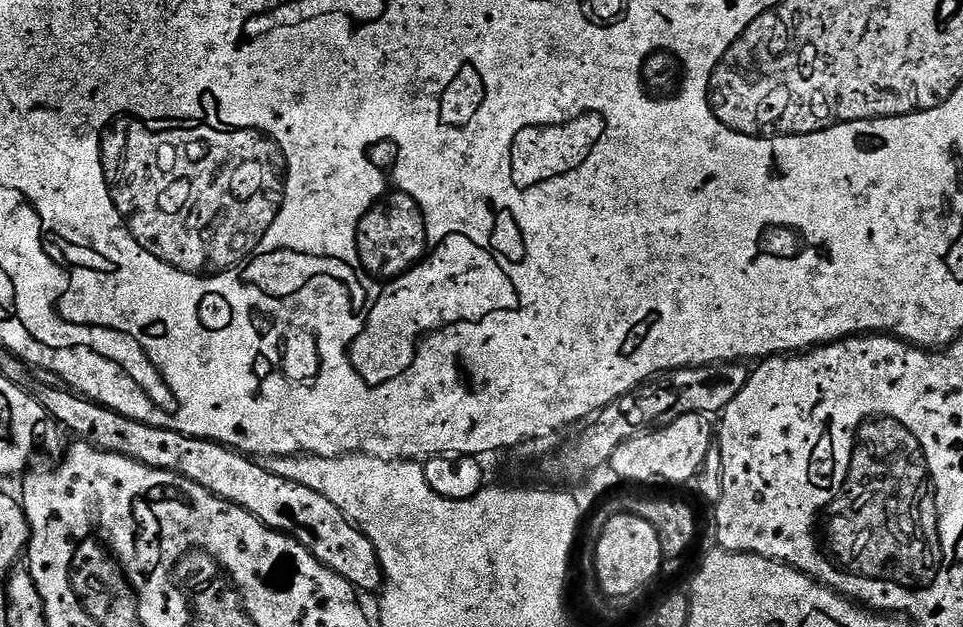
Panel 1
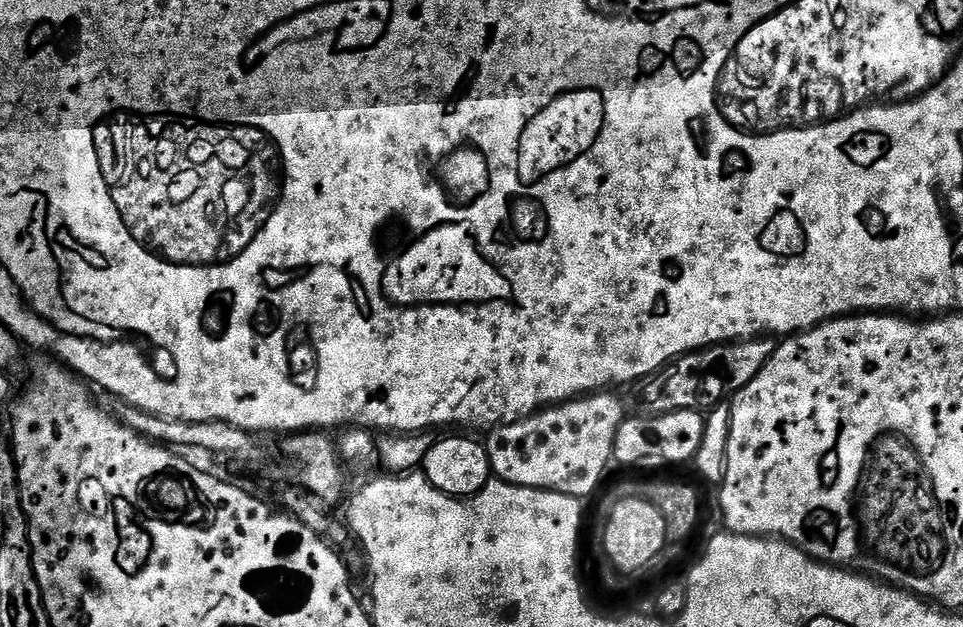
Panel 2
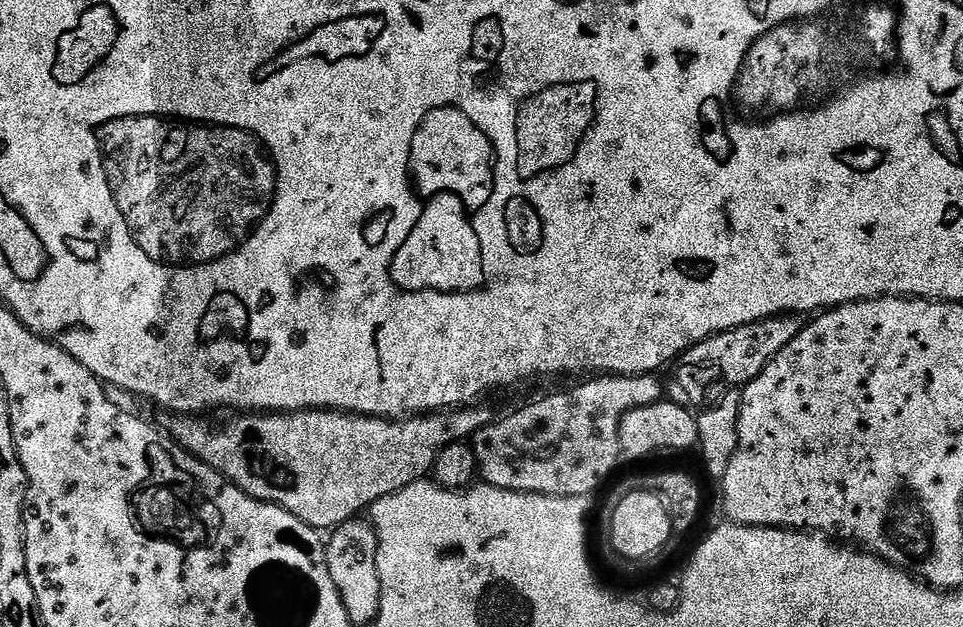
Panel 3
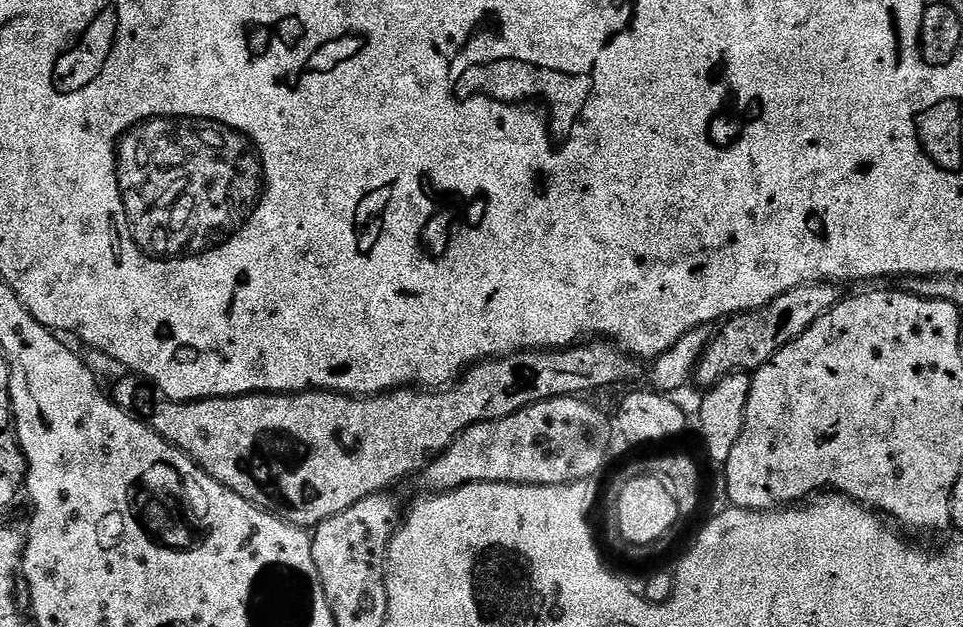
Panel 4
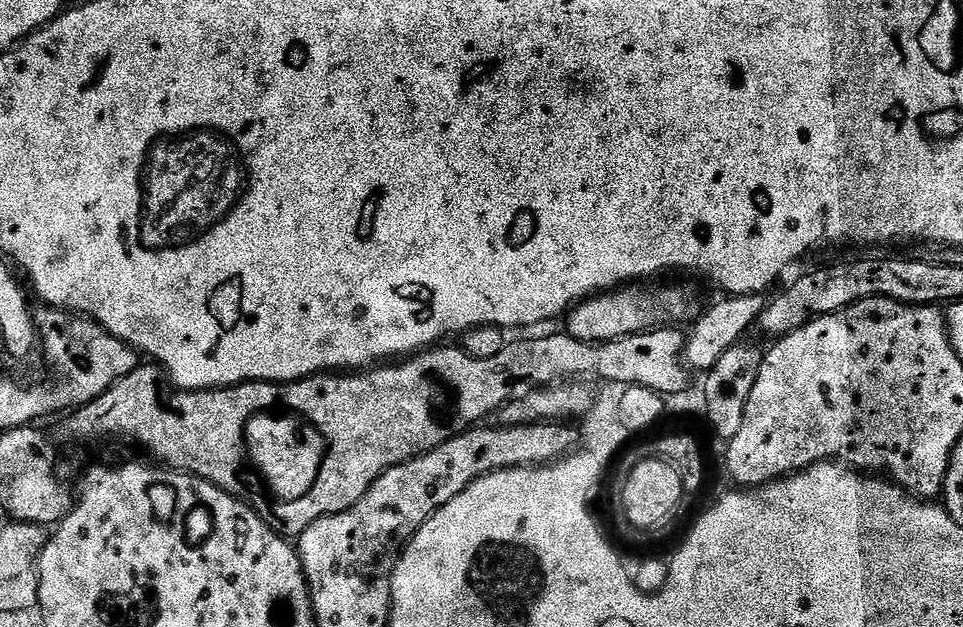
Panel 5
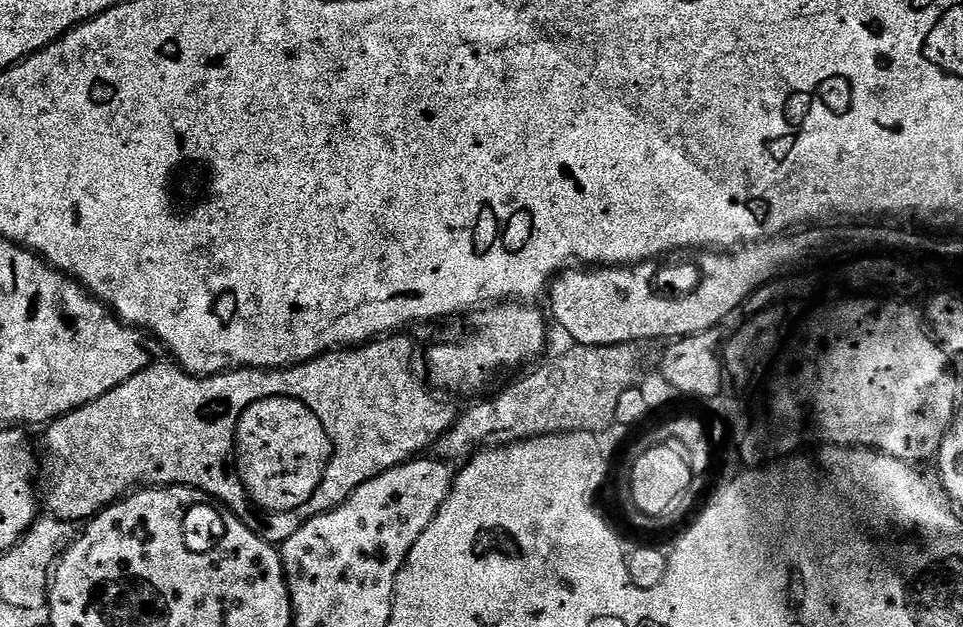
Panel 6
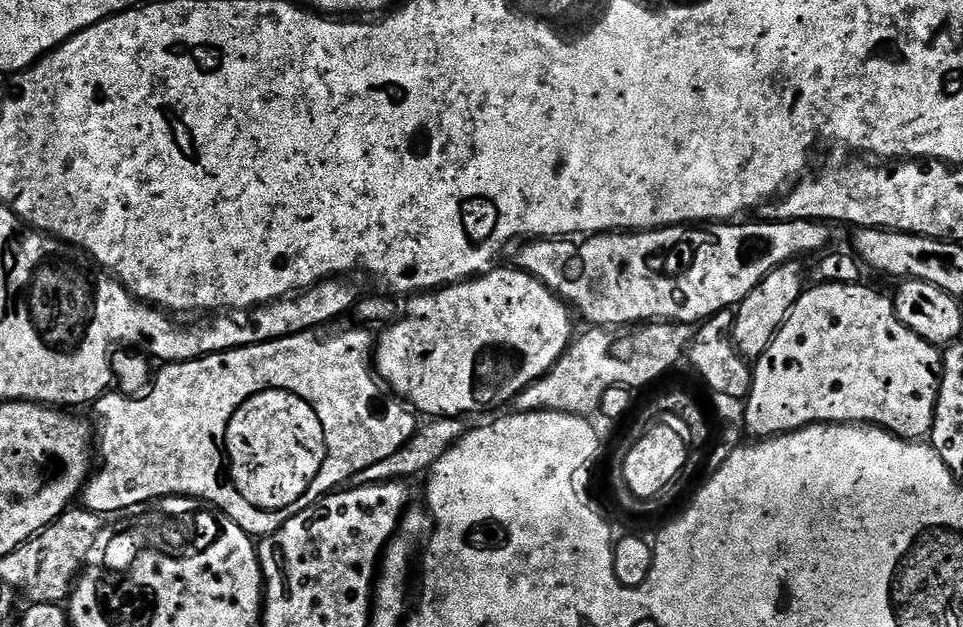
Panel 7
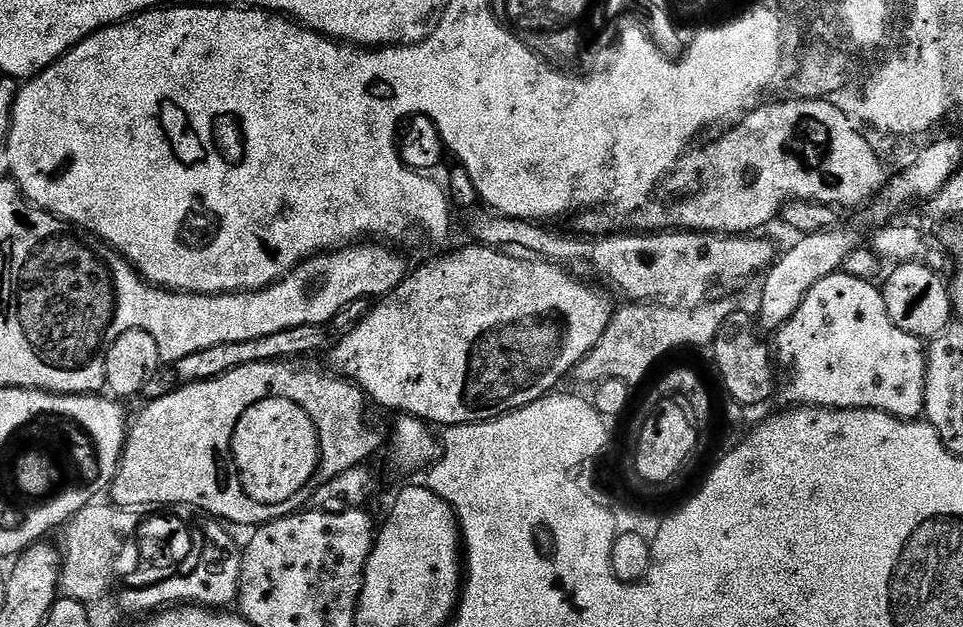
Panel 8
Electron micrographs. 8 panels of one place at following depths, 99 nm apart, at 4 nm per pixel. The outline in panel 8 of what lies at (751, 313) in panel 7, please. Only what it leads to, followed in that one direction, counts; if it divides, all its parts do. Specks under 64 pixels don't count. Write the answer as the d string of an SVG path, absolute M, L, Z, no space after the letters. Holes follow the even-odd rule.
M825 230L809 236L801 235L797 239L800 241L785 252L783 249L775 263L767 269L763 277L764 285L760 288L761 320L758 320L759 327L765 333L768 331L772 334L783 328L785 322L796 313L798 306L802 306L804 296L810 294L815 284L822 282L822 278L834 276L843 269L846 258L852 253L852 249L857 247L858 240L848 232L836 231Z

